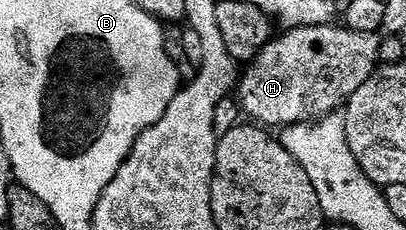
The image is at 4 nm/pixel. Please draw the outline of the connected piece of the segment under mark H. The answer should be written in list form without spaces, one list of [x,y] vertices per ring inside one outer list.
[[[340,24],[300,26],[287,29],[284,35],[273,37],[258,56],[247,63],[238,82],[238,101],[241,111],[261,127],[283,128],[300,122],[319,120],[339,111],[373,74],[379,65],[381,37],[375,33],[354,32]]]

